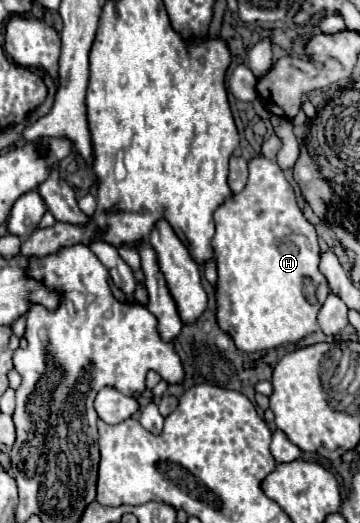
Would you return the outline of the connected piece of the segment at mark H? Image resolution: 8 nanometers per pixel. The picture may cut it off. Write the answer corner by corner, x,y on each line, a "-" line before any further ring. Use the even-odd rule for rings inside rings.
274,134
268,136
262,144
262,156
252,158
248,164
250,178
248,178
246,188
234,194
230,200
226,200
214,212
216,234
212,238
212,248
214,248
216,264
218,264
218,290
216,290
218,324
224,332
228,332
234,338
236,348
242,352
270,350
270,348
276,348
288,342
298,342
306,338
308,334
316,332
318,330
316,314
322,308
326,296
330,294
328,282
318,268
320,248
318,248
316,230
302,216
302,210
296,204
294,190
290,182
284,178
280,166
276,164
278,150
280,150
280,140
-
274,170
276,170
276,180
282,180
280,192
272,188
-
254,196
262,196
262,204
256,206

